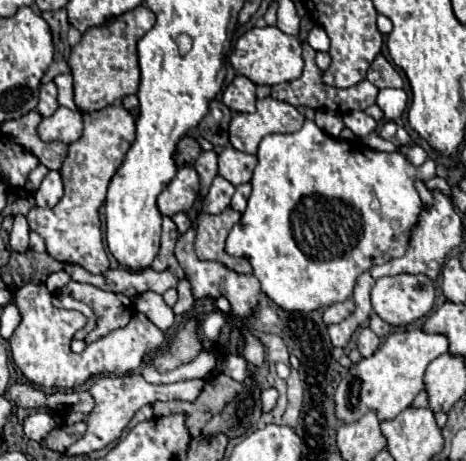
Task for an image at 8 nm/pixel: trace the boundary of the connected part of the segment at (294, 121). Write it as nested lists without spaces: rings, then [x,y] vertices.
[[[272,97],[260,99],[254,113],[236,113],[230,121],[230,143],[244,153],[256,153],[264,135],[294,133],[304,115],[296,107]]]

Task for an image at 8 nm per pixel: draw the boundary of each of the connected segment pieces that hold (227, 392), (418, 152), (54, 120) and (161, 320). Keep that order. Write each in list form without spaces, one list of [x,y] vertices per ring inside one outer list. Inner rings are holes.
[[[218,373],[206,381],[196,401],[166,401],[166,403],[156,401],[152,409],[156,417],[184,411],[188,415],[190,435],[196,437],[204,429],[204,425],[210,421],[210,417],[216,415],[228,401],[232,401],[240,389],[242,389],[240,383],[236,383],[224,373]]]
[[[416,145],[416,147],[402,147],[402,153],[404,153],[404,155],[412,161],[412,165],[416,165],[416,167],[422,165],[422,163],[426,161],[426,157],[428,157],[426,151],[424,151],[422,147],[418,147],[418,145]]]
[[[58,107],[52,117],[42,119],[38,125],[42,141],[62,141],[74,143],[82,135],[82,115],[66,107]]]
[[[144,291],[142,295],[136,297],[134,307],[144,313],[154,325],[158,325],[162,331],[172,327],[174,323],[174,311],[162,301],[162,297],[154,291]]]

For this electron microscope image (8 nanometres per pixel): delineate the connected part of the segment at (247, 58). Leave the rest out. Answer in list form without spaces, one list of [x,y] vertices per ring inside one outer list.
[[[254,27],[246,31],[238,41],[230,55],[230,63],[236,69],[236,73],[248,77],[256,85],[276,85],[284,81],[298,79],[304,67],[300,41],[294,35],[282,33],[278,27]]]

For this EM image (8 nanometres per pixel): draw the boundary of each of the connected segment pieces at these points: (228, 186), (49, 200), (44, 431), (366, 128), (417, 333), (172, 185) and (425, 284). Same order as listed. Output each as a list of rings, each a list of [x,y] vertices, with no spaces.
[[[216,175],[208,195],[202,201],[202,211],[210,213],[210,215],[222,213],[222,209],[226,209],[230,205],[232,195],[234,195],[234,185],[230,181],[226,181],[224,177]]]
[[[48,171],[40,187],[34,191],[34,199],[38,207],[54,207],[62,195],[64,195],[64,187],[62,187],[60,171]]]
[[[34,413],[30,417],[26,417],[24,421],[24,433],[32,439],[32,441],[44,441],[46,435],[58,425],[56,417],[50,415],[50,413]]]
[[[354,111],[344,115],[344,125],[356,135],[356,137],[366,137],[376,129],[376,121],[366,115],[364,111]]]
[[[422,327],[390,333],[372,357],[363,358],[356,363],[356,367],[352,365],[346,377],[340,381],[334,393],[336,417],[350,423],[362,417],[366,409],[374,409],[382,421],[394,419],[402,409],[412,405],[414,397],[424,389],[424,373],[428,365],[446,351],[448,339],[440,333],[428,333]]]
[[[192,167],[178,169],[176,177],[158,195],[158,209],[162,215],[176,215],[188,211],[198,197],[198,173]]]
[[[396,275],[396,277],[382,277],[376,281],[372,289],[372,307],[378,317],[382,317],[386,323],[398,327],[408,325],[424,315],[430,313],[434,305],[434,281],[430,281],[426,275]]]

